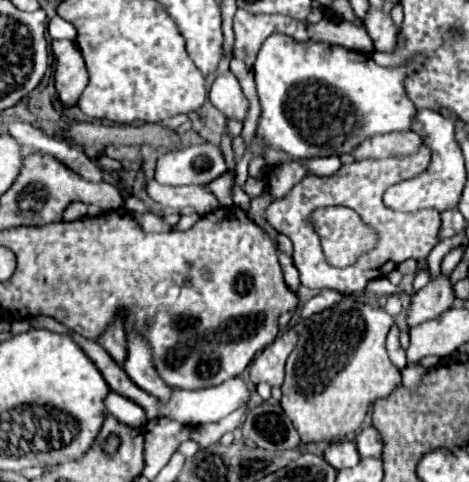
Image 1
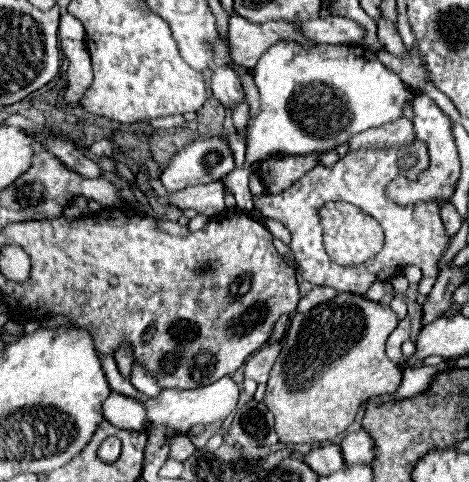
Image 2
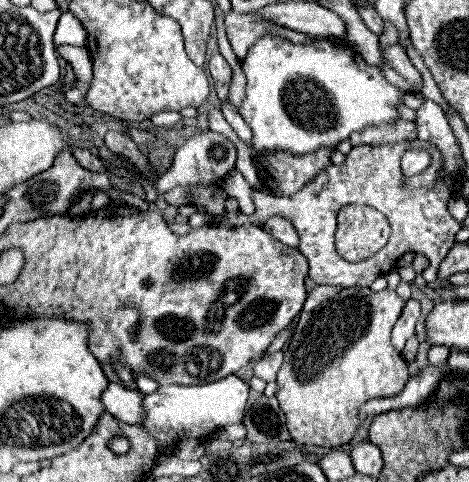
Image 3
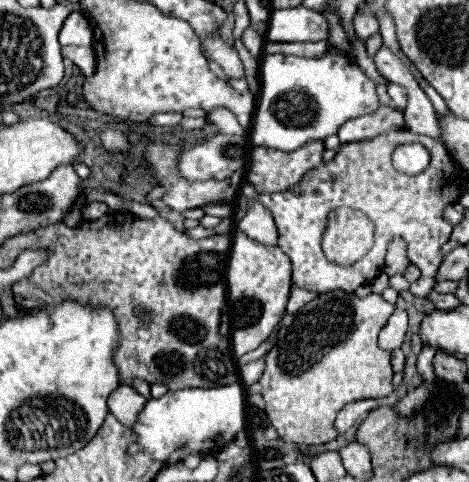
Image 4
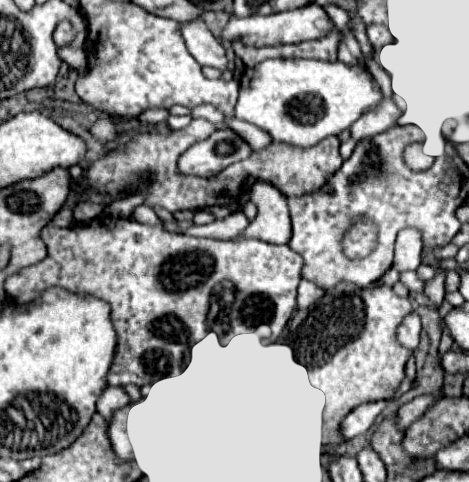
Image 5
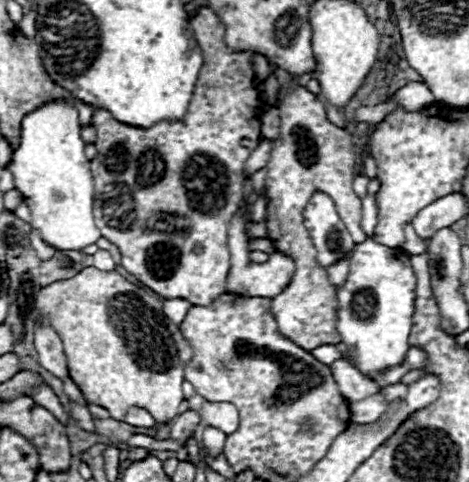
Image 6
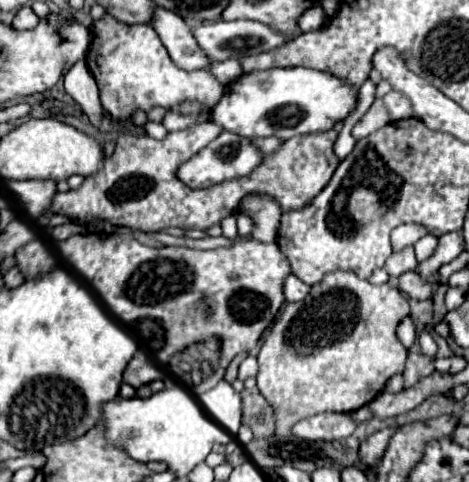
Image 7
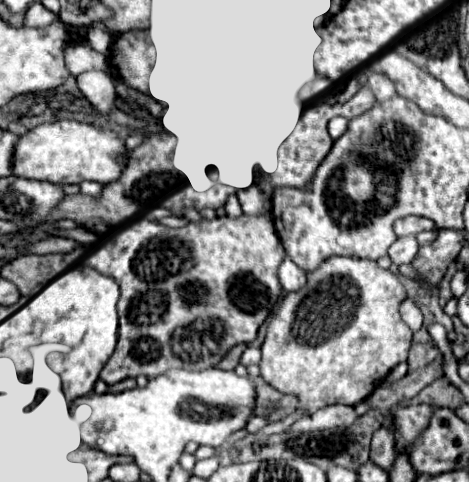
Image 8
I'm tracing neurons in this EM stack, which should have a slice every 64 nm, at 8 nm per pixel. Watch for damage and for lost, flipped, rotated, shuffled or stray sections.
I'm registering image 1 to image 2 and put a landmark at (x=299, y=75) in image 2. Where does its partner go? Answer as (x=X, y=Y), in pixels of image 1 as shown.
(x=293, y=75)

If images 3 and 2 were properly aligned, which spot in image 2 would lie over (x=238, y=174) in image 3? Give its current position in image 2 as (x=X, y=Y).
(x=237, y=173)

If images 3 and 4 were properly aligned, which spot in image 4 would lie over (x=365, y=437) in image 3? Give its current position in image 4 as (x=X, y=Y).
(x=353, y=434)

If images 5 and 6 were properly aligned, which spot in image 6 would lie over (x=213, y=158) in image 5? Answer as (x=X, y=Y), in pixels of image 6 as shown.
(x=321, y=219)

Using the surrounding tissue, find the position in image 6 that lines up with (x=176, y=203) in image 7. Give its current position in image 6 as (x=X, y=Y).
(x=289, y=195)

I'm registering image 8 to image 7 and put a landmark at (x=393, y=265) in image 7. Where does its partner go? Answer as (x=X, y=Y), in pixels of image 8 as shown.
(x=394, y=255)

